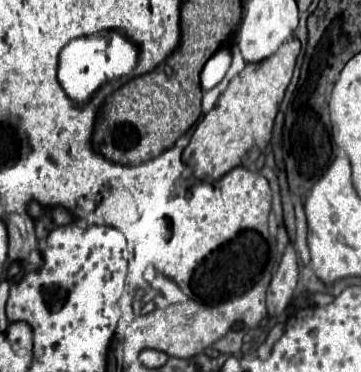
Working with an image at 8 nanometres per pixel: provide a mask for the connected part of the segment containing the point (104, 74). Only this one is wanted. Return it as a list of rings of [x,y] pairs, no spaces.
[[[119,32],[109,34],[97,34],[97,36],[85,36],[71,40],[59,56],[59,82],[65,90],[65,94],[75,104],[85,104],[91,100],[97,88],[101,88],[107,80],[121,78],[123,74],[129,74],[137,64],[137,46],[127,40]]]

